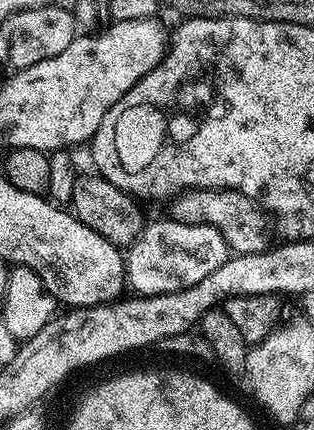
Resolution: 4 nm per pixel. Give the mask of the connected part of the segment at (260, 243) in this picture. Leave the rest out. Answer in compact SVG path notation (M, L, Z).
M188 188L180 191L174 199L176 200L172 202L169 212L170 219L193 226L213 226L221 234L221 238L225 238L228 249L240 256L267 251L268 215L244 192L232 188Z

